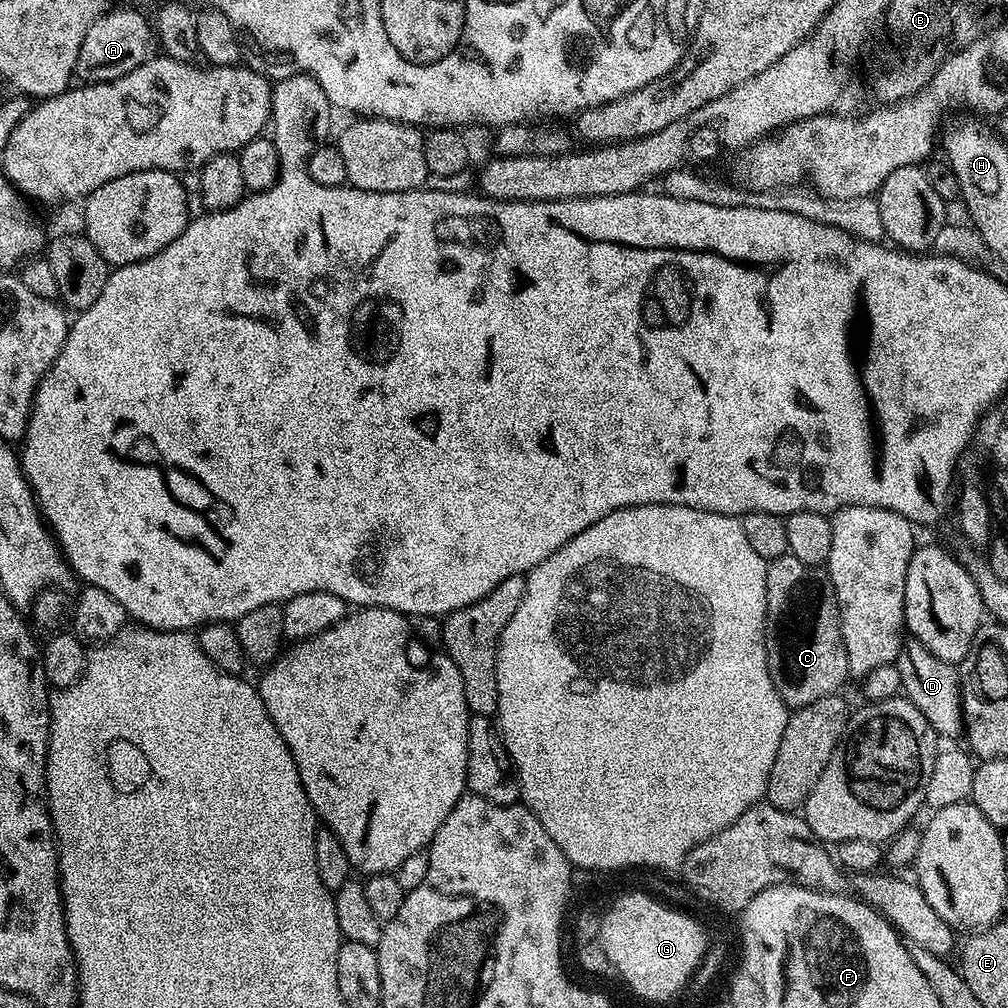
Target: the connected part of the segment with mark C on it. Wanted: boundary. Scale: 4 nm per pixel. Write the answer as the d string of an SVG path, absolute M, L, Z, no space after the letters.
M779 556L777 560L769 560L768 569L766 570L766 614L768 616L764 620L764 645L768 655L770 678L789 709L795 710L802 706L810 706L810 702L818 702L818 698L837 695L841 691L840 687L843 686L844 679L849 679L850 673L848 671L848 659L846 658L846 646L844 645L842 630L840 629L838 598L834 594L834 586L827 575L820 568L812 568L806 562L798 562L798 558L793 556Z

